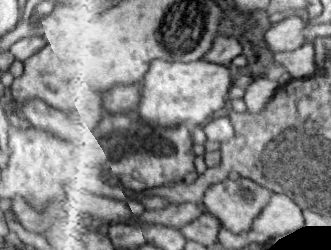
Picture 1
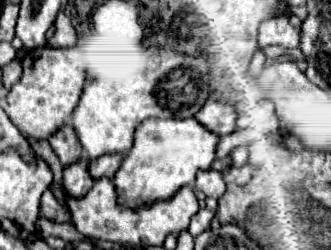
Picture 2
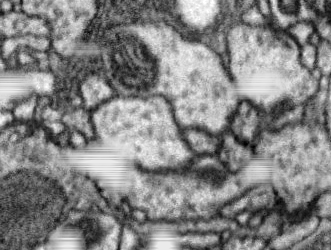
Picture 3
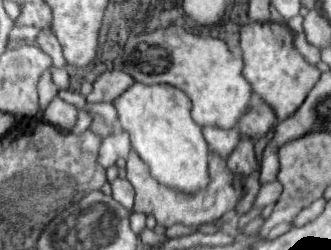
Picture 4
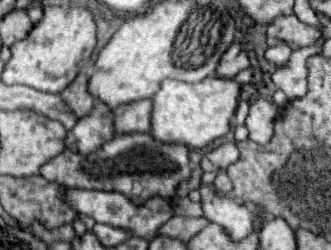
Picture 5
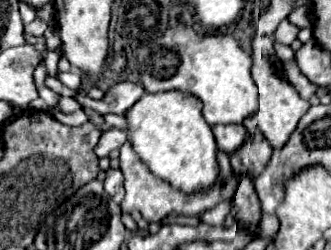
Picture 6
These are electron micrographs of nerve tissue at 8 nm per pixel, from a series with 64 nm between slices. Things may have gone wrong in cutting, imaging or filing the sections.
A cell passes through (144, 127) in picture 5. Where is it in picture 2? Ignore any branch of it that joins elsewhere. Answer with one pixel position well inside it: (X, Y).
(105, 166)

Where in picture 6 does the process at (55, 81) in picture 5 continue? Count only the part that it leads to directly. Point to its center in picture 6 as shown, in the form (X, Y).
(274, 106)

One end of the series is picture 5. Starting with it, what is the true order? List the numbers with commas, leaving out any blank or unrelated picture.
5, 1, 3, 2, 4, 6

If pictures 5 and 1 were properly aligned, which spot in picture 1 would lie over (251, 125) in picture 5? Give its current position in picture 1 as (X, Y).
(252, 102)

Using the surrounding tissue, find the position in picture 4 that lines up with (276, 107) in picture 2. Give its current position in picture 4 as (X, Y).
(36, 89)

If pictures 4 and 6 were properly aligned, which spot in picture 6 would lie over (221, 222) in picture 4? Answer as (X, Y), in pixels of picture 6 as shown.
(215, 219)

